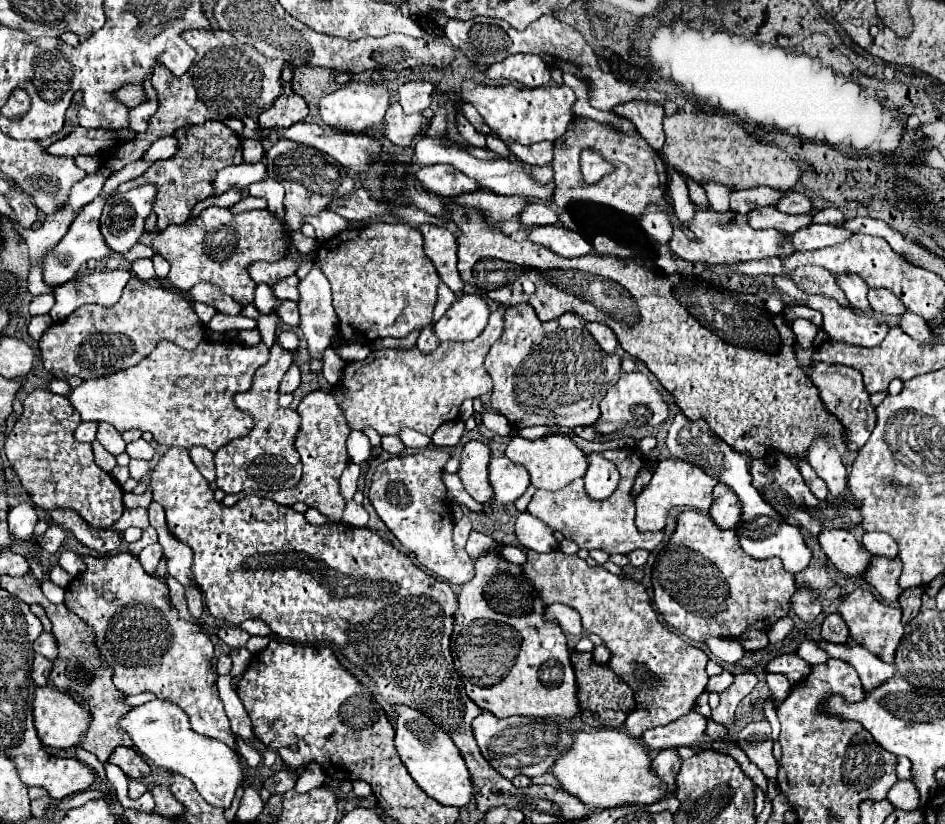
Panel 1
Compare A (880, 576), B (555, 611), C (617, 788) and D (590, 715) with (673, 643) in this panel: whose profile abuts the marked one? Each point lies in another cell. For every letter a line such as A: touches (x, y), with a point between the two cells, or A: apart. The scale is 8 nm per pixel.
A: apart
B: touches (570, 607)
C: touches (630, 734)
D: touches (628, 687)

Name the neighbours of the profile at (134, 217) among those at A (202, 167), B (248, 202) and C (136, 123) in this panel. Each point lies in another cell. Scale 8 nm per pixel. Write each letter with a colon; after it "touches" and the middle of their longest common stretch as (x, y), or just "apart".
A: touches (156, 192)
B: apart
C: apart

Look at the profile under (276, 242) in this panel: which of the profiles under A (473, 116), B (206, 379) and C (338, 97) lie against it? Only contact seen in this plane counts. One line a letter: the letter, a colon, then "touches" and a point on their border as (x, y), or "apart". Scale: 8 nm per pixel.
A: apart
B: apart
C: apart

